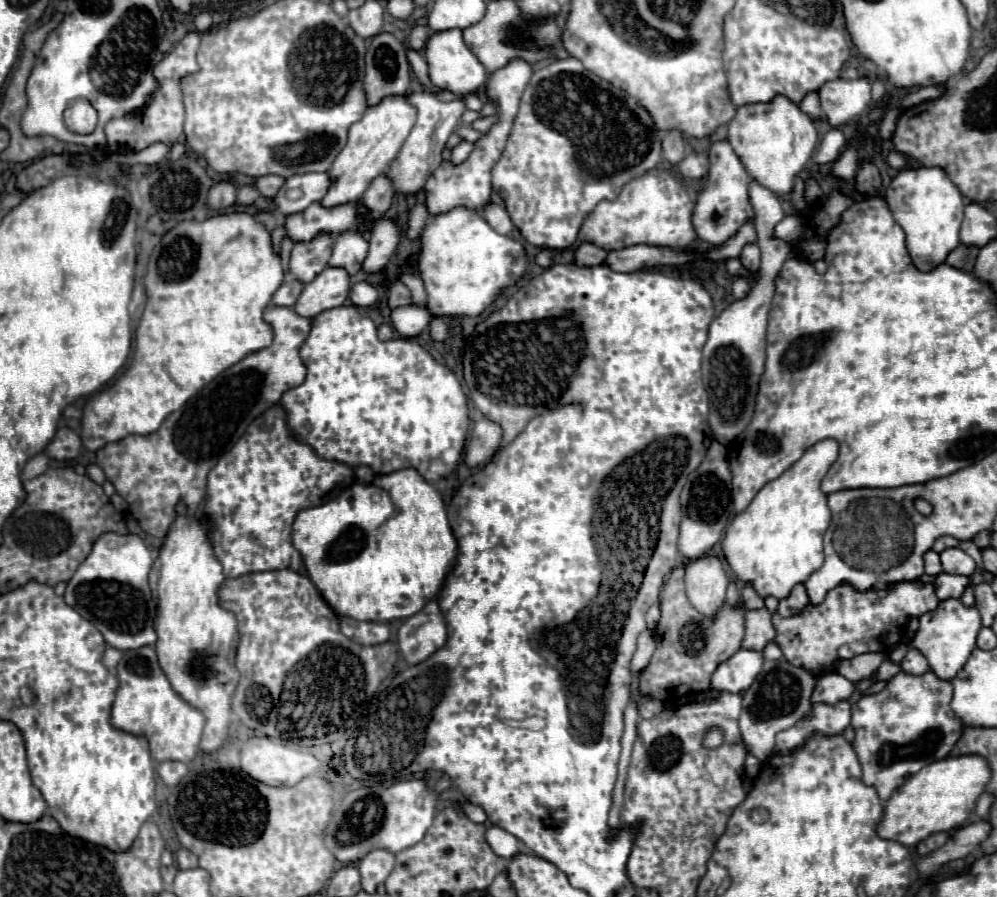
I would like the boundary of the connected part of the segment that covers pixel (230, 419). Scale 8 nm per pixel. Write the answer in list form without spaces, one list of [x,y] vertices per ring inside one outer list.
[[[271,305],[265,321],[273,327],[273,345],[253,351],[217,379],[213,379],[199,395],[189,399],[179,411],[173,411],[159,431],[151,435],[127,435],[115,443],[107,443],[97,451],[97,465],[115,485],[115,491],[129,503],[129,515],[145,533],[163,539],[175,521],[175,507],[183,501],[191,515],[205,499],[207,473],[215,463],[231,451],[247,425],[263,411],[279,403],[281,395],[303,383],[307,367],[299,357],[299,349],[307,339],[313,319],[301,317],[293,307]]]

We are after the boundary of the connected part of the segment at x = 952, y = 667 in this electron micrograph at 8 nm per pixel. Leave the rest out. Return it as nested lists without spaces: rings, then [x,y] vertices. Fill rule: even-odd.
[[[945,599],[939,601],[935,611],[927,611],[927,615],[919,617],[919,631],[915,633],[911,647],[919,649],[927,661],[931,671],[935,671],[941,679],[953,679],[963,665],[967,663],[971,651],[975,649],[975,639],[981,629],[981,615],[975,607],[967,607],[961,599]]]

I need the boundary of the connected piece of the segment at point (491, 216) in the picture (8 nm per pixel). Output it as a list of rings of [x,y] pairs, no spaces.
[[[495,203],[487,205],[483,209],[483,217],[497,233],[503,233],[503,235],[509,235],[513,231],[513,227],[515,227],[509,213],[507,213],[507,209],[503,205],[495,205]]]

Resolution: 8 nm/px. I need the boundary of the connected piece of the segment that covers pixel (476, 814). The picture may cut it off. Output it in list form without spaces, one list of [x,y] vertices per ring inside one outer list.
[[[467,803],[467,805],[463,805],[463,811],[465,811],[465,815],[471,819],[471,821],[475,821],[475,823],[483,823],[487,817],[485,817],[485,811],[479,807],[479,805],[471,805],[471,803]]]

